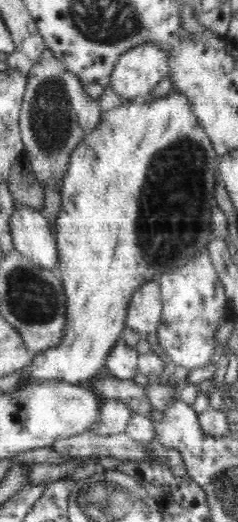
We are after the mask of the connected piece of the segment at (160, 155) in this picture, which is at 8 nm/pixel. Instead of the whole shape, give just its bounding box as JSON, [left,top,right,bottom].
[19,90,219,386]

